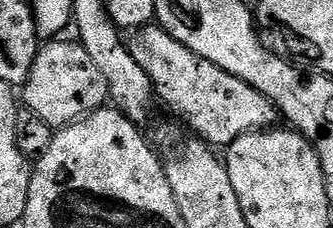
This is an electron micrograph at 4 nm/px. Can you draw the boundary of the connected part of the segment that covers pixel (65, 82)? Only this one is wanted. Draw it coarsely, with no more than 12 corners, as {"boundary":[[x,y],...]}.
{"boundary":[[77,41],[39,45],[20,90],[44,124],[103,109],[104,75]]}

